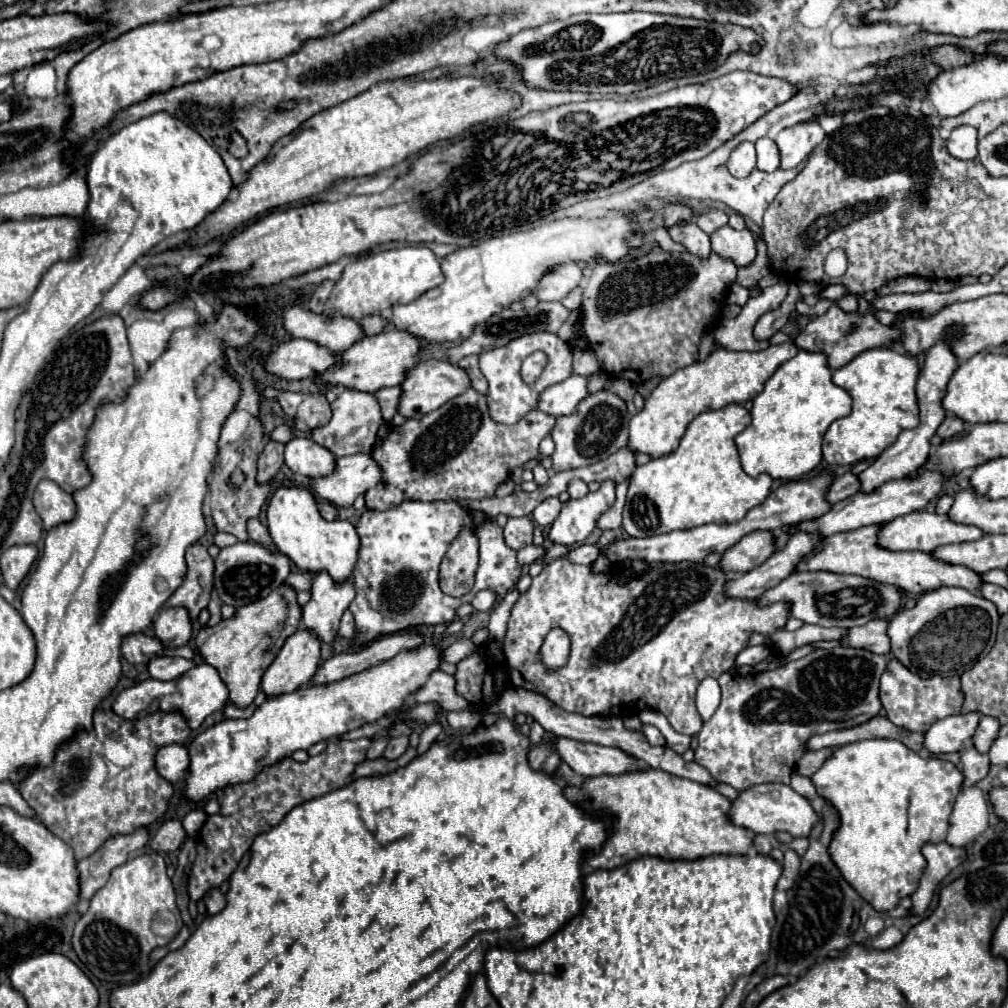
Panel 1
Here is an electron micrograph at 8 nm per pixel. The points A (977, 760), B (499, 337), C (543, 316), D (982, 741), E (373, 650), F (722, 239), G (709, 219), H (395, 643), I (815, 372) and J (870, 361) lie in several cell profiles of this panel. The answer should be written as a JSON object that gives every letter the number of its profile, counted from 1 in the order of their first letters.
{"A":1,"B":2,"C":2,"D":3,"E":4,"F":5,"G":6,"H":4,"I":7,"J":8}

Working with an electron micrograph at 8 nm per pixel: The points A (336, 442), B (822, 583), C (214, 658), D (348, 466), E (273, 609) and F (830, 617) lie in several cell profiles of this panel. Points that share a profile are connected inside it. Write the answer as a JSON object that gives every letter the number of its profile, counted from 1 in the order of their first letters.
{"A":1,"B":2,"C":3,"D":4,"E":3,"F":2}

